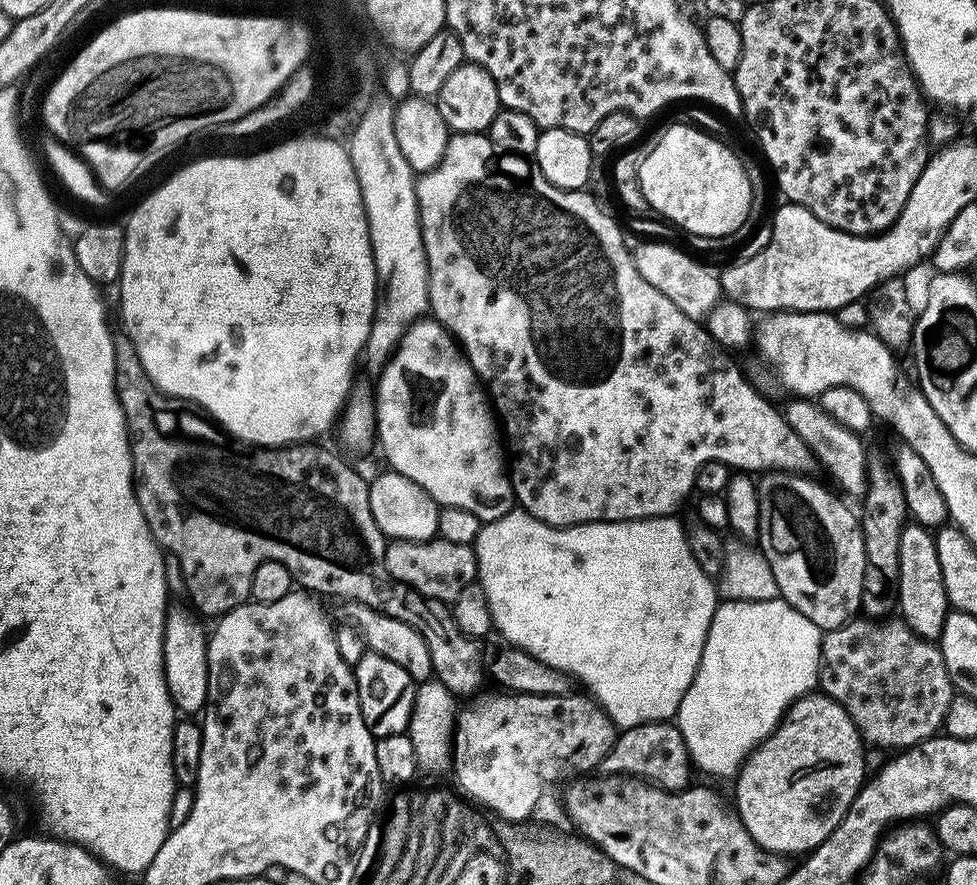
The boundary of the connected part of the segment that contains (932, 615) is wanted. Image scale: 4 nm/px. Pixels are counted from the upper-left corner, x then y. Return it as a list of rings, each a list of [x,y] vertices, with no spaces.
[[[909,523],[900,534],[900,612],[904,623],[909,624],[925,640],[939,641],[944,618],[950,611],[948,595],[942,582],[942,566],[938,566],[938,550],[933,533],[915,523]]]

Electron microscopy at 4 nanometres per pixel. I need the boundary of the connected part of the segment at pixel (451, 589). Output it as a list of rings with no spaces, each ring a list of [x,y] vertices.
[[[439,538],[431,540],[392,540],[384,550],[384,565],[395,580],[407,588],[420,592],[429,601],[451,602],[466,590],[478,576],[476,550],[473,545],[446,542]]]

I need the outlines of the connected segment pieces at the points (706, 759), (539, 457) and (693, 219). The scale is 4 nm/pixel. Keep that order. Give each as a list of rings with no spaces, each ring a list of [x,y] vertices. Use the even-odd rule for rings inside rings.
[[[783,598],[770,601],[725,599],[717,603],[700,665],[674,717],[691,763],[712,776],[735,777],[749,754],[774,731],[792,704],[817,687],[821,639],[822,629]]]
[[[462,132],[462,133],[459,133],[459,134],[456,134],[456,135],[453,135],[453,136],[452,136],[452,137],[451,137],[451,139],[449,139],[449,142],[448,142],[448,145],[447,145],[447,146],[446,146],[446,154],[445,154],[445,155],[444,155],[444,162],[443,162],[443,163],[442,163],[442,164],[440,164],[440,165],[439,165],[439,166],[438,166],[438,167],[437,167],[437,168],[434,168],[434,169],[432,169],[432,171],[431,171],[431,172],[426,172],[426,173],[423,173],[423,175],[421,175],[421,176],[420,176],[420,177],[419,177],[419,179],[417,179],[417,181],[416,181],[416,201],[417,201],[417,202],[418,202],[418,206],[419,206],[419,207],[420,207],[420,233],[421,233],[421,234],[422,234],[422,238],[423,238],[423,239],[424,239],[424,253],[425,253],[425,254],[426,254],[426,258],[427,258],[427,259],[428,259],[428,302],[429,302],[429,305],[430,305],[430,312],[431,312],[431,315],[432,315],[432,316],[433,316],[433,317],[435,317],[435,319],[437,319],[437,320],[439,320],[439,321],[440,321],[440,324],[441,324],[441,325],[442,325],[442,327],[444,327],[444,328],[446,328],[446,329],[448,329],[448,331],[449,331],[449,332],[451,332],[451,333],[452,333],[452,335],[453,335],[453,337],[455,337],[455,339],[456,339],[456,340],[457,340],[457,341],[458,341],[458,343],[459,343],[459,345],[460,345],[460,347],[461,347],[461,349],[462,349],[462,351],[463,351],[463,353],[464,353],[464,355],[465,355],[465,356],[467,356],[467,358],[468,358],[468,360],[469,360],[469,362],[470,362],[470,363],[471,363],[471,364],[472,364],[472,369],[473,369],[473,370],[475,370],[475,372],[476,372],[476,375],[477,375],[477,377],[479,377],[479,379],[480,379],[480,380],[481,380],[481,381],[483,381],[483,383],[484,383],[484,384],[485,384],[485,385],[486,385],[486,392],[487,392],[487,395],[488,395],[488,396],[489,396],[489,397],[490,397],[490,403],[491,403],[491,405],[492,405],[492,407],[493,407],[493,409],[494,409],[494,412],[495,412],[495,415],[496,415],[496,416],[497,416],[497,417],[498,417],[498,420],[499,420],[499,423],[500,423],[500,424],[501,424],[501,425],[502,425],[502,436],[503,436],[503,439],[504,439],[504,440],[505,440],[505,441],[506,441],[506,448],[507,448],[507,451],[508,451],[508,452],[509,452],[509,453],[510,453],[510,479],[511,479],[511,482],[512,482],[512,491],[513,491],[513,493],[514,493],[514,496],[515,496],[515,499],[516,499],[516,500],[517,500],[517,501],[518,501],[518,504],[519,504],[519,507],[520,507],[520,508],[521,508],[521,509],[523,509],[523,511],[525,511],[525,512],[528,512],[528,513],[529,513],[529,514],[531,514],[531,516],[533,516],[533,517],[534,517],[534,518],[535,518],[535,520],[540,520],[540,521],[542,521],[542,523],[544,523],[544,524],[550,524],[550,525],[553,525],[553,526],[555,526],[555,527],[557,527],[557,528],[571,528],[571,527],[572,527],[572,525],[574,525],[574,524],[596,524],[596,523],[597,523],[597,522],[598,522],[598,521],[600,521],[600,520],[651,520],[651,519],[652,519],[652,517],[654,517],[654,516],[672,516],[672,515],[673,515],[673,514],[676,514],[676,511],[678,511],[678,510],[679,510],[679,508],[680,508],[680,503],[682,503],[682,502],[683,502],[683,500],[684,500],[684,499],[686,499],[686,498],[687,498],[687,496],[688,496],[688,495],[690,495],[690,494],[691,494],[691,495],[693,495],[693,492],[694,492],[694,489],[695,489],[695,487],[696,487],[696,475],[697,475],[697,474],[698,474],[698,470],[699,470],[699,469],[700,469],[700,467],[701,467],[701,466],[703,466],[703,465],[704,465],[704,464],[705,464],[705,463],[706,463],[706,462],[722,462],[722,463],[723,463],[723,464],[726,464],[726,465],[728,465],[728,467],[729,467],[729,469],[732,469],[732,470],[743,470],[743,471],[744,471],[744,472],[745,472],[745,473],[748,473],[748,474],[760,474],[760,473],[763,473],[763,472],[764,472],[764,471],[765,471],[765,470],[785,470],[785,471],[787,471],[787,472],[798,472],[798,473],[801,473],[801,474],[804,474],[804,473],[807,473],[807,472],[808,472],[808,471],[809,471],[809,470],[808,470],[808,469],[807,469],[807,468],[808,468],[808,460],[809,460],[809,461],[810,461],[810,453],[809,453],[809,450],[808,450],[808,447],[806,447],[806,446],[805,446],[805,445],[804,445],[804,443],[803,443],[803,442],[802,442],[802,440],[801,440],[801,439],[800,439],[800,438],[798,438],[798,436],[797,436],[797,434],[796,434],[796,432],[794,432],[794,431],[791,431],[791,430],[790,430],[790,429],[789,429],[789,427],[788,427],[788,424],[787,424],[787,421],[786,421],[786,420],[785,420],[785,419],[784,419],[784,417],[783,417],[783,415],[781,415],[781,413],[780,413],[780,412],[779,412],[779,411],[777,411],[777,409],[776,409],[776,412],[775,412],[775,410],[774,410],[774,409],[772,409],[772,404],[771,404],[771,402],[770,402],[770,401],[768,401],[768,400],[763,400],[763,398],[762,398],[762,397],[760,397],[760,396],[759,396],[759,394],[758,394],[758,393],[756,393],[756,388],[755,388],[755,386],[754,386],[754,385],[752,385],[752,384],[751,384],[751,382],[750,382],[750,381],[748,381],[748,380],[747,380],[747,378],[746,378],[746,377],[744,377],[744,376],[743,376],[743,374],[742,374],[742,373],[740,373],[740,368],[739,368],[739,366],[738,366],[738,365],[736,365],[736,364],[735,364],[735,362],[734,362],[734,361],[732,361],[732,360],[731,360],[731,358],[730,358],[730,357],[728,357],[728,356],[731,356],[731,355],[729,355],[729,353],[728,353],[728,352],[727,352],[727,351],[725,351],[725,349],[723,349],[723,348],[721,348],[721,347],[720,347],[720,345],[719,345],[719,344],[717,344],[717,343],[716,343],[716,340],[715,340],[715,339],[714,339],[714,337],[712,337],[712,336],[711,336],[711,335],[710,335],[710,333],[708,333],[708,330],[707,330],[707,327],[704,327],[704,326],[701,326],[701,325],[700,325],[700,324],[699,324],[699,323],[697,323],[697,321],[695,321],[695,320],[692,320],[692,319],[690,319],[690,318],[689,318],[689,316],[687,316],[687,315],[686,315],[686,314],[682,314],[682,310],[678,310],[678,306],[674,306],[674,302],[670,302],[670,298],[666,298],[666,294],[662,294],[662,293],[661,293],[661,292],[659,292],[659,291],[658,291],[658,290],[654,290],[654,286],[650,286],[650,282],[646,282],[646,278],[642,278],[642,274],[638,274],[638,270],[637,270],[637,269],[636,269],[636,261],[635,261],[635,259],[634,259],[634,256],[633,256],[633,253],[632,253],[632,252],[631,252],[631,251],[630,251],[630,248],[627,248],[627,246],[626,246],[626,245],[624,245],[624,236],[623,236],[623,234],[622,234],[622,233],[620,233],[620,228],[619,228],[619,226],[618,226],[618,225],[616,225],[616,220],[615,220],[615,218],[614,218],[614,217],[612,217],[612,216],[607,216],[607,214],[606,214],[606,213],[604,213],[604,212],[603,212],[603,210],[602,210],[602,209],[600,209],[600,204],[599,204],[599,202],[598,202],[598,201],[596,201],[596,200],[595,200],[595,198],[594,198],[594,197],[592,197],[592,196],[587,196],[587,194],[586,194],[586,193],[587,193],[587,191],[584,191],[584,190],[569,190],[569,189],[567,189],[567,188],[559,188],[559,187],[558,187],[558,186],[554,186],[554,185],[553,185],[553,184],[552,184],[552,183],[550,183],[550,181],[548,181],[548,180],[547,180],[547,179],[546,179],[546,177],[545,177],[545,176],[544,176],[544,175],[543,175],[543,174],[542,174],[542,170],[541,170],[541,169],[540,169],[540,168],[538,168],[538,167],[536,167],[536,165],[535,165],[535,163],[533,163],[533,161],[532,161],[532,160],[531,160],[531,159],[528,159],[528,158],[525,158],[525,157],[523,157],[523,156],[513,156],[513,155],[511,155],[511,154],[500,154],[500,155],[498,155],[498,153],[497,153],[497,151],[496,151],[496,149],[495,149],[495,148],[493,148],[493,147],[492,147],[492,144],[491,144],[491,143],[490,143],[490,142],[489,142],[489,141],[488,141],[488,138],[487,138],[487,135],[484,135],[484,134],[481,134],[481,133],[478,133],[478,132]]]
[[[684,124],[666,129],[660,141],[649,147],[640,164],[640,189],[653,213],[661,212],[666,219],[673,220],[693,236],[728,236],[738,231],[752,212],[752,188],[741,158],[736,157],[722,141]]]

